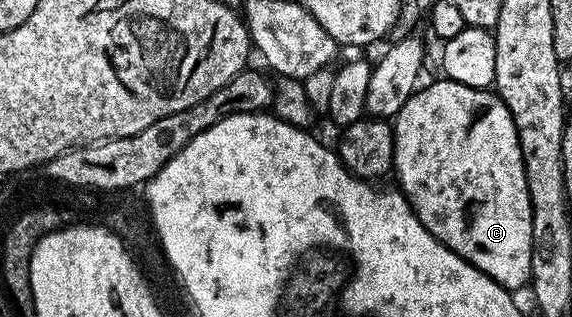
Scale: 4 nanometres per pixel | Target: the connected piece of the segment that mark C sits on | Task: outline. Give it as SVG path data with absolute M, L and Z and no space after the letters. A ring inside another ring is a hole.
M441 80L442 82L434 82L430 87L419 88L415 90L412 97L406 101L404 108L400 108L400 112L392 120L394 128L394 169L392 171L393 177L398 177L396 181L397 189L402 191L402 195L408 200L408 204L414 210L414 215L420 220L420 224L424 224L424 228L428 228L428 232L436 240L440 240L447 248L452 252L456 252L462 257L465 262L470 262L479 270L489 276L494 282L499 282L501 286L506 287L511 292L517 292L521 286L525 287L530 280L530 269L532 268L532 200L528 196L528 180L524 176L524 164L522 163L522 153L520 152L520 144L518 143L518 137L516 136L516 128L512 124L512 116L508 112L508 108L502 102L502 99L498 97L497 93L490 88L479 88L477 85L469 82L454 82L451 84L449 81Z

